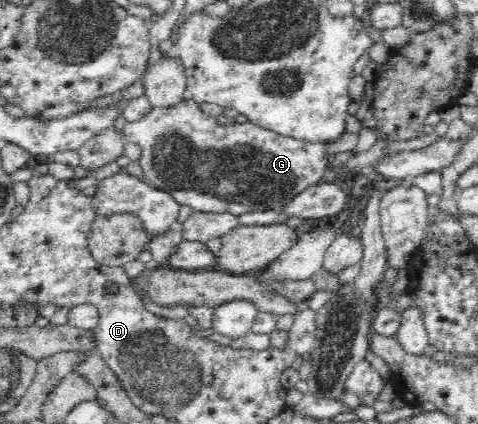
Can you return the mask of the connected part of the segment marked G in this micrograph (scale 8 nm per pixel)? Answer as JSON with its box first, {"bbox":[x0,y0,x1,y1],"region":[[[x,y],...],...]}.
{"bbox":[123,95,329,215],"region":[[[186,95],[169,107],[151,107],[146,115],[127,121],[123,126],[127,142],[141,148],[139,164],[149,186],[168,192],[178,203],[189,206],[193,213],[229,211],[234,215],[258,210],[281,210],[309,186],[329,177],[328,143],[282,135],[276,130],[245,123],[219,124],[217,117],[207,114],[201,105]]]}

